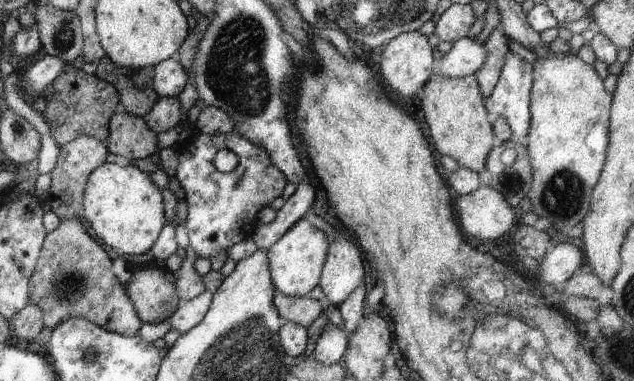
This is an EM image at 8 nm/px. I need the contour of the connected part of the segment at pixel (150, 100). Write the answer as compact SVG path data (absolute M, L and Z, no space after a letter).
M103 56L99 62L97 62L97 72L95 76L105 80L107 84L113 84L117 88L117 94L119 94L119 108L129 112L129 114L135 114L139 118L145 118L153 106L157 104L159 100L159 94L147 84L147 88L139 90L135 84L133 84L133 70L127 70L127 68L119 68L117 64L113 64L107 56Z

